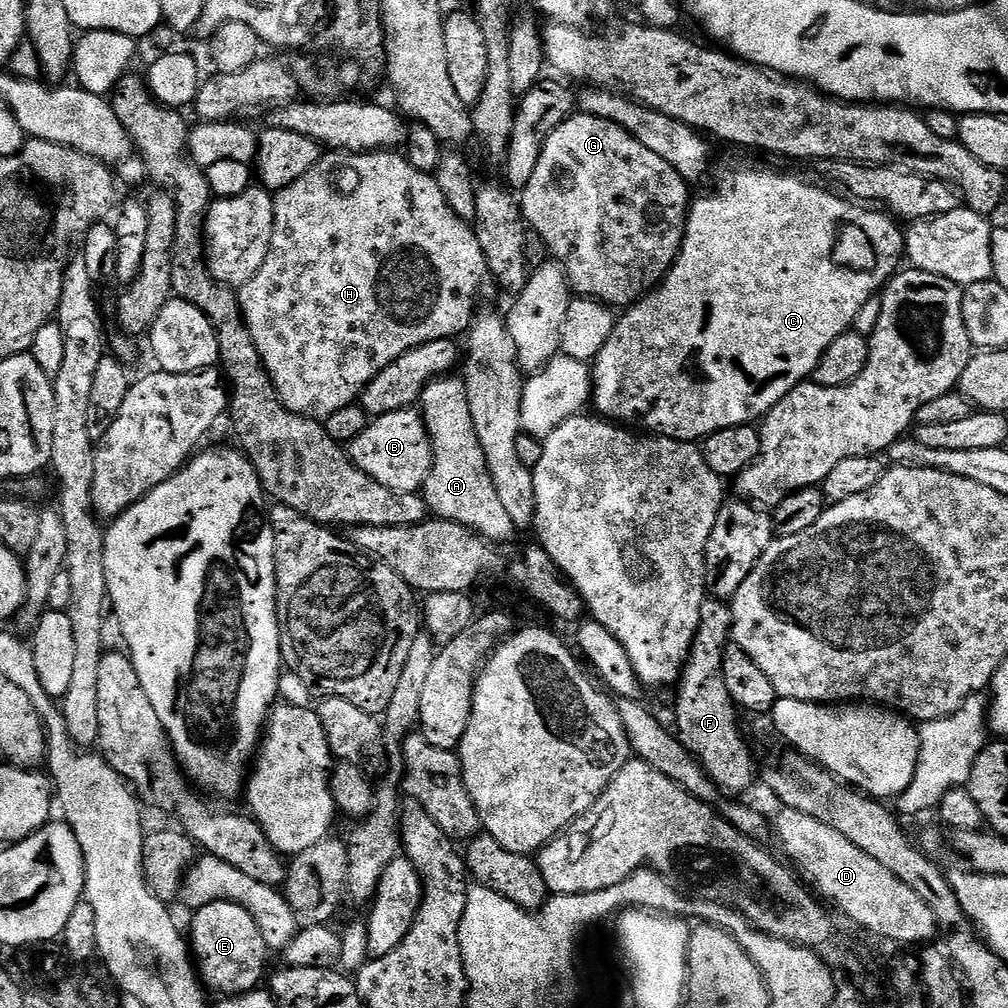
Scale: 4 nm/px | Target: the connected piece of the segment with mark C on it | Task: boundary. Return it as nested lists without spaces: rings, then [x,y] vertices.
[[[736,168],[721,178],[720,185],[716,188],[716,196],[693,199],[688,209],[684,241],[676,256],[676,263],[664,275],[659,286],[636,301],[617,319],[606,346],[602,346],[591,365],[591,403],[594,408],[596,404],[595,411],[609,421],[631,426],[648,434],[669,436],[671,440],[689,442],[703,441],[705,436],[718,430],[726,430],[730,426],[755,425],[763,421],[768,411],[778,406],[778,402],[782,402],[782,398],[786,398],[790,390],[794,390],[797,384],[811,377],[822,354],[826,354],[826,346],[830,346],[834,338],[838,338],[855,325],[856,315],[862,310],[862,306],[866,306],[866,302],[873,299],[901,267],[902,257],[906,252],[906,236],[902,228],[900,232],[901,225],[887,211],[877,210],[875,207],[840,196],[786,172],[766,172],[762,168]]]

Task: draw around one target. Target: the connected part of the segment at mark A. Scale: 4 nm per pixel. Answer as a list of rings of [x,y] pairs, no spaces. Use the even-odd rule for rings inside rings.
[[[449,374],[431,380],[424,386],[418,408],[432,443],[432,465],[422,489],[429,513],[441,520],[458,522],[497,546],[503,545],[503,540],[517,535],[518,530],[506,515],[498,490],[494,490],[494,482],[486,466],[486,454],[482,454],[482,442],[478,442],[478,434],[474,430],[474,418],[470,418],[470,398],[463,379]]]

